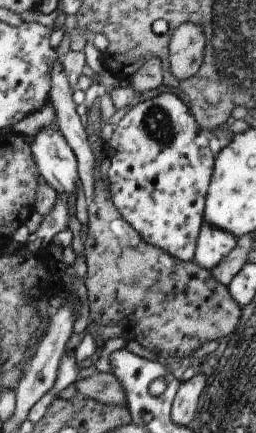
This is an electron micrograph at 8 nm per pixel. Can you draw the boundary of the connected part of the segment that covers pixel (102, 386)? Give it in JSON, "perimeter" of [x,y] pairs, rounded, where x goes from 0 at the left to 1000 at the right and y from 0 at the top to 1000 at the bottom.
{"perimeter":[[[375,855],[355,868],[301,875],[285,891],[305,912],[406,933],[480,933],[492,924],[477,891],[430,861]]]}

